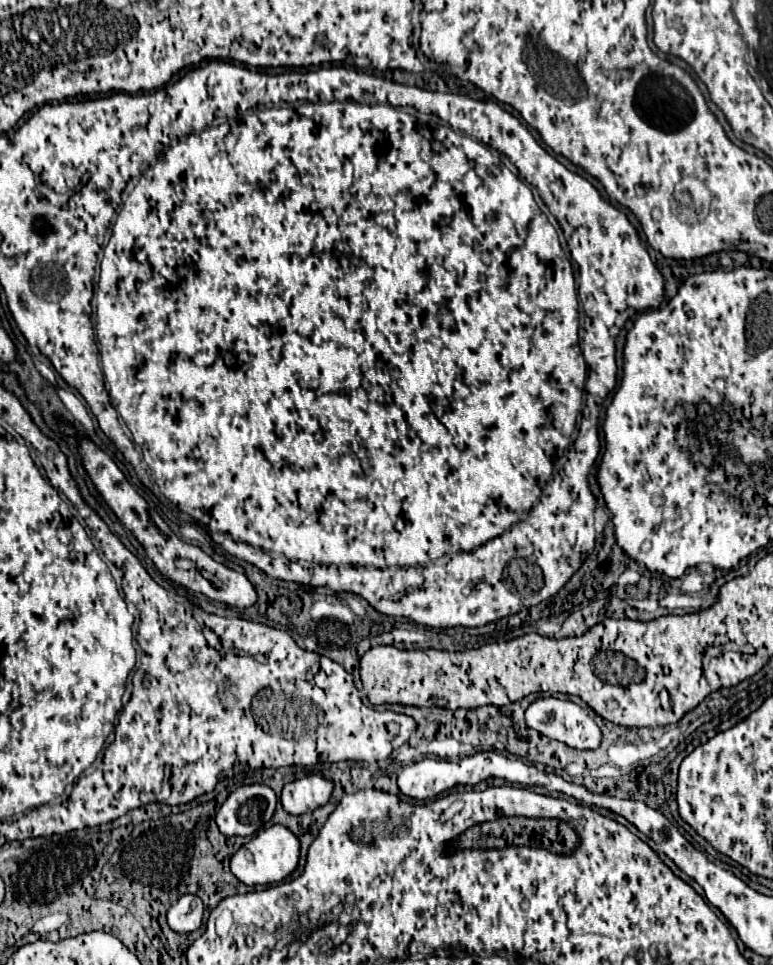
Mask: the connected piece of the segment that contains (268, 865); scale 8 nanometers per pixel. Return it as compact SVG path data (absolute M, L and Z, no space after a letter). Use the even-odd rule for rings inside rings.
M272 825L260 831L254 839L250 839L234 853L230 861L230 869L246 885L270 885L288 877L298 867L298 861L300 861L298 837L284 825Z

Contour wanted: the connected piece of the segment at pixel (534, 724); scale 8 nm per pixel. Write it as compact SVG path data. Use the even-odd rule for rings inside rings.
M554 697L536 699L524 711L524 719L526 719L526 725L530 729L536 729L538 733L546 735L548 739L562 741L562 743L570 745L572 749L580 749L580 751L582 749L596 749L600 745L600 739L602 739L598 725L588 717L588 713L582 707L578 707L572 701L562 701L562 699L554 699Z

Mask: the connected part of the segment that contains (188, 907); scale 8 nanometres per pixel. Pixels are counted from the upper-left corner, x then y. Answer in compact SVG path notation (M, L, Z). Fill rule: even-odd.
M182 895L168 911L168 925L176 933L190 933L202 925L204 903L198 895Z

